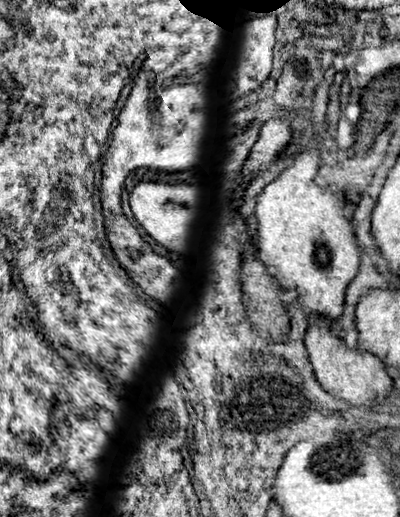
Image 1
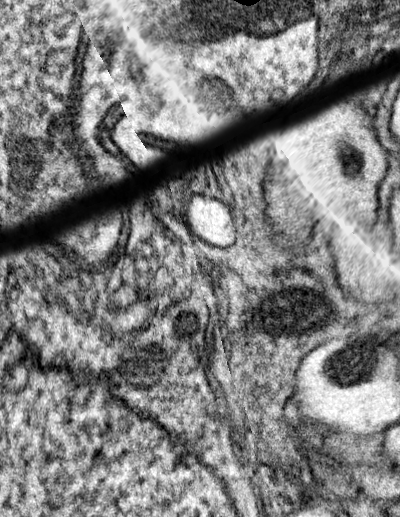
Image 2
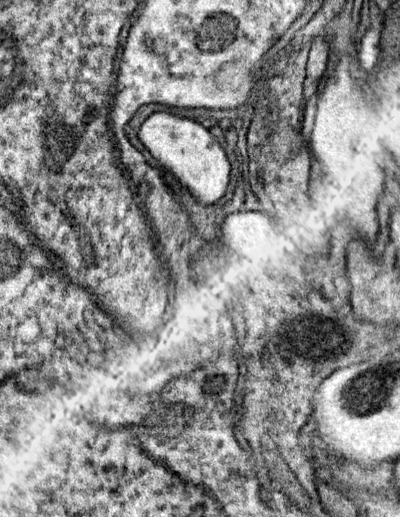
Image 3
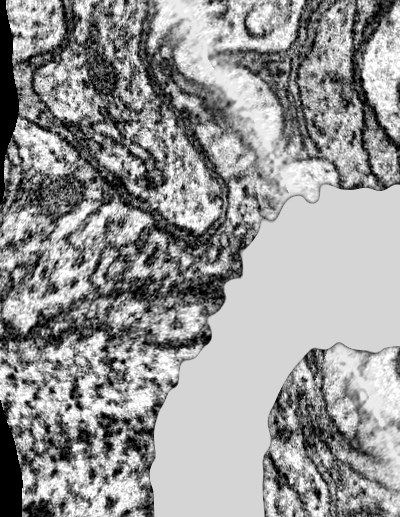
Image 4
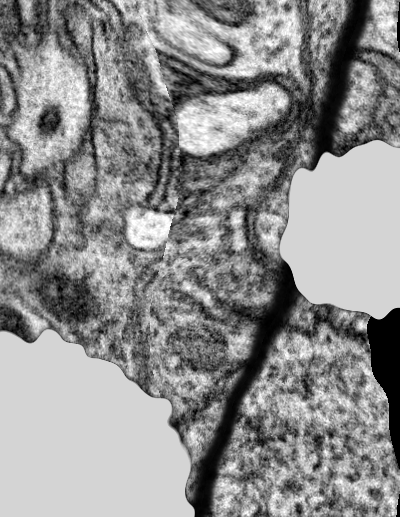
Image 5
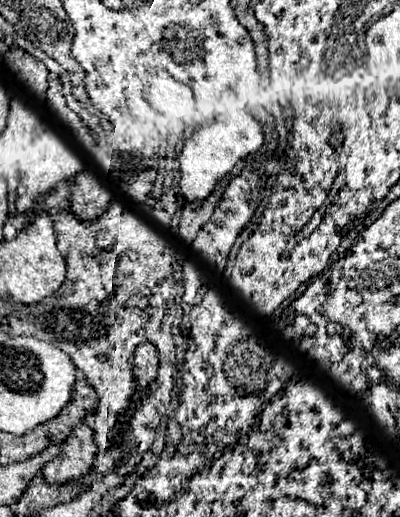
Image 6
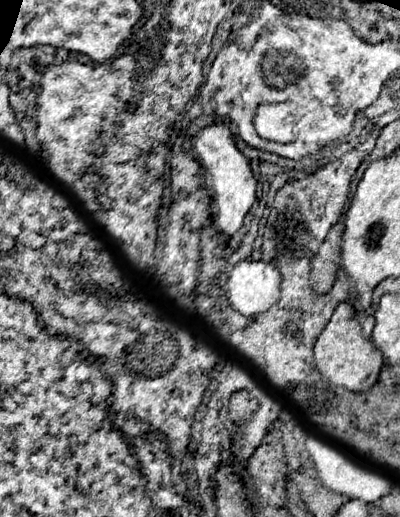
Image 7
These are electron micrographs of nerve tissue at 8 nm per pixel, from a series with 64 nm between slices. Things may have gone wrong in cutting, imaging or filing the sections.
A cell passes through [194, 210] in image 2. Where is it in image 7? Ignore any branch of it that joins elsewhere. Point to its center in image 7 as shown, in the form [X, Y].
[255, 288]

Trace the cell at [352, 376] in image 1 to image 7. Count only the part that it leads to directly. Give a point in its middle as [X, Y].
[342, 353]

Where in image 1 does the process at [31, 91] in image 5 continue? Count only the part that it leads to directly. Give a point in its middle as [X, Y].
[308, 249]

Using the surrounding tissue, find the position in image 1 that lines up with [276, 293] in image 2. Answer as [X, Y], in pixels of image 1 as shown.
[253, 381]

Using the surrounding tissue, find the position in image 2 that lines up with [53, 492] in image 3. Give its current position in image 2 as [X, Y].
[27, 463]

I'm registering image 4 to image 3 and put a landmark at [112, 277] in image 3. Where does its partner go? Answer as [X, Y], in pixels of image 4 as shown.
[170, 197]

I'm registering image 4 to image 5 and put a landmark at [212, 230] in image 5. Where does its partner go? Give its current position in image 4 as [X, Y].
[253, 199]

